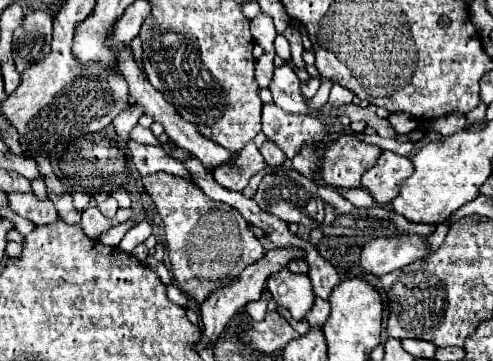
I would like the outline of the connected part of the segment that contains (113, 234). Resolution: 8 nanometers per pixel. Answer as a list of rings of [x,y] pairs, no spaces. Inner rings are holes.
[[[127,221],[127,223],[123,223],[123,225],[117,225],[117,227],[111,227],[107,233],[103,233],[101,237],[99,237],[99,241],[101,243],[105,243],[105,245],[119,245],[119,241],[123,239],[123,235],[127,233],[127,229],[131,229],[135,223],[133,221]]]

